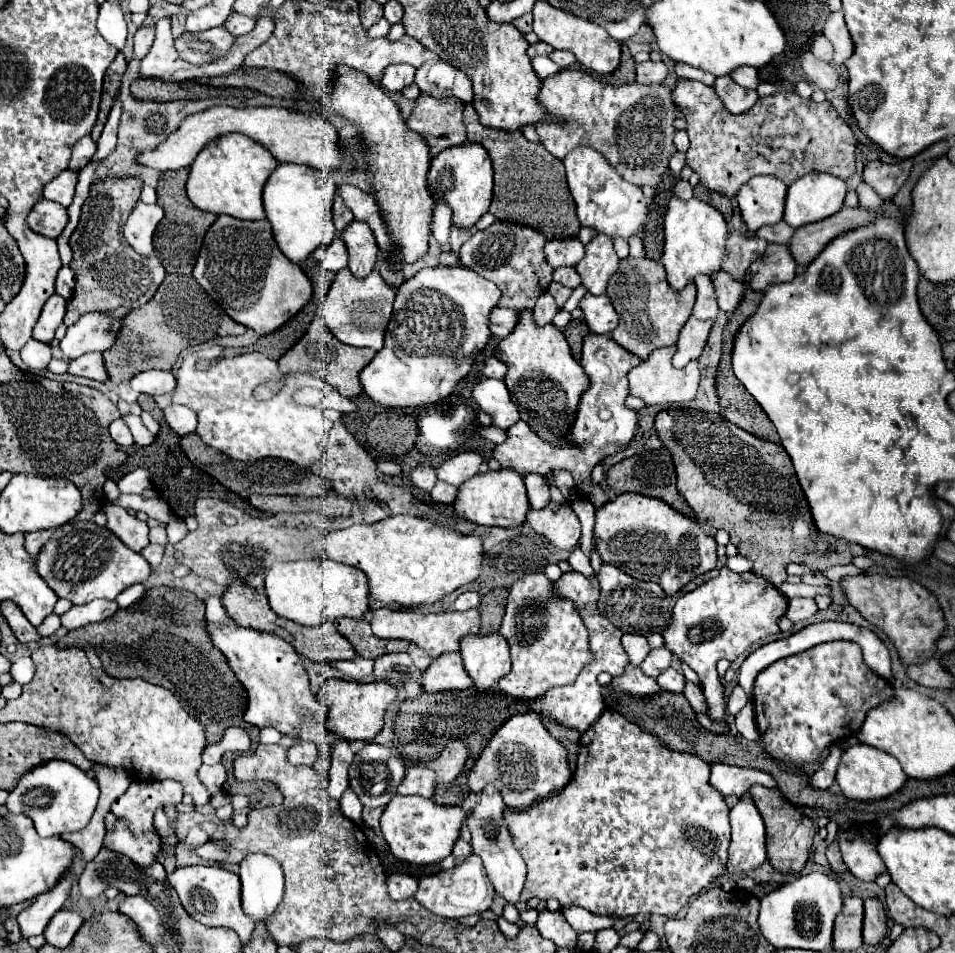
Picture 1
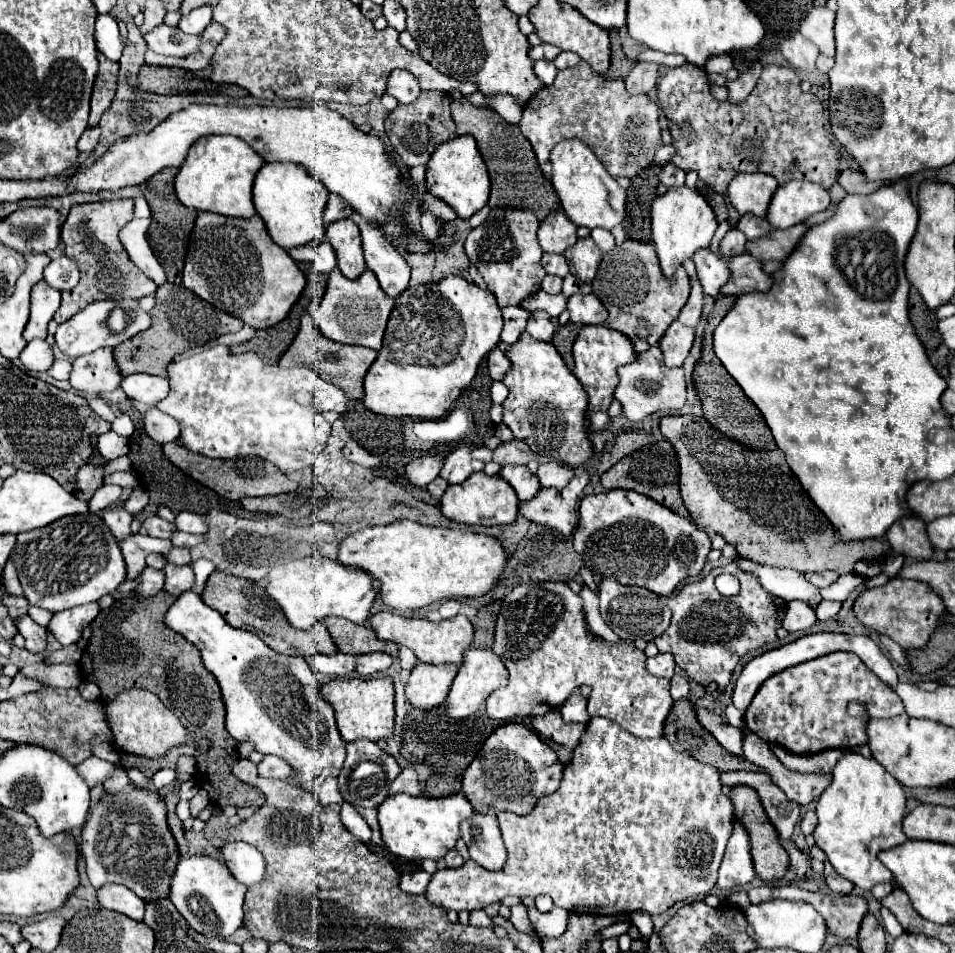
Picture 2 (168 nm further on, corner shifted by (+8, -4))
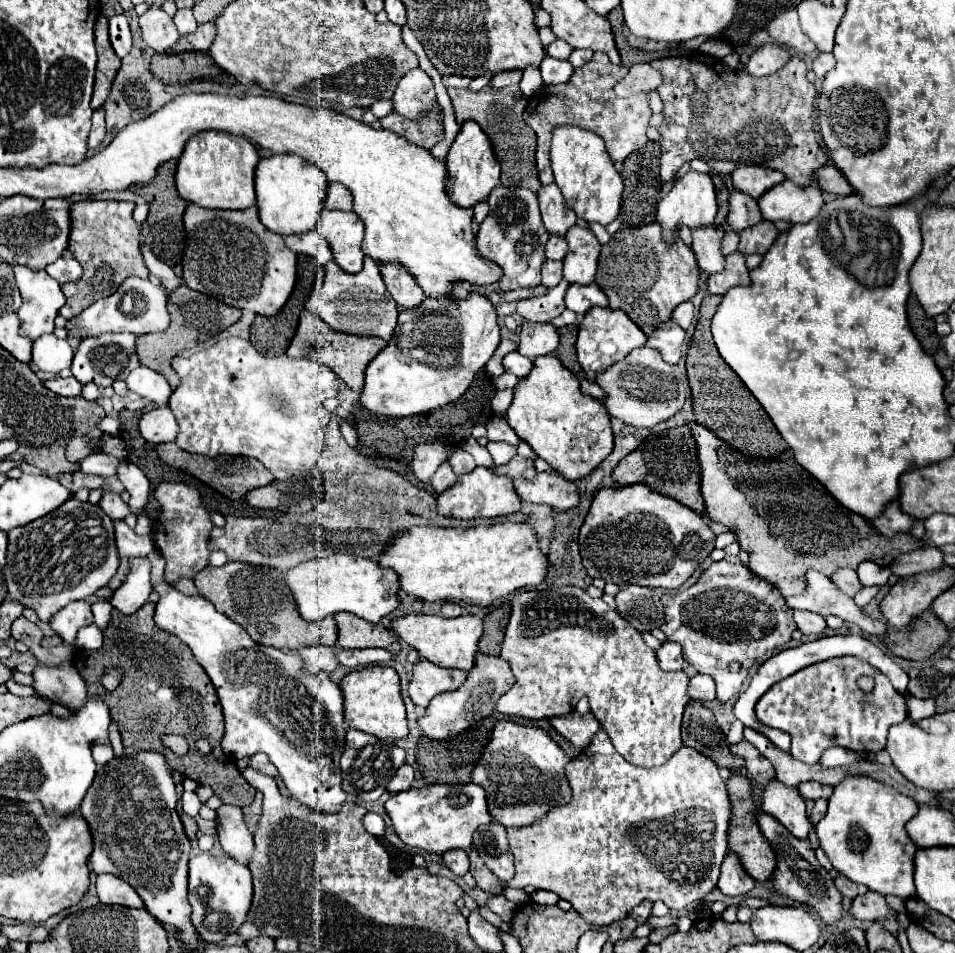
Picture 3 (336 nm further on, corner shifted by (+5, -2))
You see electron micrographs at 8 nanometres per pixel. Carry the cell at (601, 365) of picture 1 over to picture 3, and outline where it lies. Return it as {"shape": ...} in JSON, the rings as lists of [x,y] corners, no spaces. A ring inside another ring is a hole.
{"shape":[[[591,307],[581,323],[579,323],[579,335],[577,335],[577,359],[585,371],[585,377],[589,381],[595,381],[595,375],[607,369],[609,365],[623,361],[627,353],[631,353],[637,347],[643,347],[647,341],[647,335],[623,313],[621,309],[609,309],[609,307]]]}

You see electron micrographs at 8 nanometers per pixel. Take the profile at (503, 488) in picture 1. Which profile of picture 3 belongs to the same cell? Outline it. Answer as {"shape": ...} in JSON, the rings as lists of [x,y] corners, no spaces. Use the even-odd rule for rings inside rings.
{"shape":[[[475,467],[471,473],[461,475],[453,487],[443,491],[437,497],[437,511],[439,515],[445,517],[455,517],[455,519],[477,519],[477,517],[499,517],[499,515],[509,515],[517,513],[521,507],[521,499],[515,493],[513,481],[501,475],[495,475],[487,467]]]}

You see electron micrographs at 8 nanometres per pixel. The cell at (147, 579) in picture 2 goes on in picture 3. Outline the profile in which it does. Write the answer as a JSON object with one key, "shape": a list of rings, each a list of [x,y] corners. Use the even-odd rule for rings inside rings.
{"shape":[[[147,559],[131,561],[131,573],[127,575],[127,581],[123,581],[123,585],[111,597],[111,605],[117,611],[131,615],[147,603],[149,593],[153,591],[149,581],[149,569],[151,565]]]}

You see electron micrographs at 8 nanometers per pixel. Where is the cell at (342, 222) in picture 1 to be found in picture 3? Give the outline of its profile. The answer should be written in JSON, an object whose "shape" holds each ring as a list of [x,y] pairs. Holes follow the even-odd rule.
{"shape":[[[329,183],[327,189],[327,209],[341,209],[341,211],[351,211],[353,209],[353,195],[339,183]]]}

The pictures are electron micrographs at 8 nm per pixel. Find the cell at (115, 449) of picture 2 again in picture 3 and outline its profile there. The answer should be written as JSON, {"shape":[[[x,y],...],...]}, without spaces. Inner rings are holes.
{"shape":[[[121,461],[117,475],[119,475],[121,483],[125,485],[125,489],[129,491],[129,495],[131,495],[131,499],[129,499],[129,503],[127,503],[127,505],[131,507],[131,515],[137,517],[139,511],[147,505],[149,491],[151,491],[149,481],[147,481],[147,477],[139,471],[137,465],[127,463],[127,461]]]}

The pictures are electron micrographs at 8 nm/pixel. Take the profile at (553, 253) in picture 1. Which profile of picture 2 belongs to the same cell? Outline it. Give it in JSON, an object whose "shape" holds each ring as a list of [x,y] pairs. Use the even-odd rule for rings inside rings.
{"shape":[[[564,211],[550,213],[548,219],[540,223],[538,243],[544,253],[564,253],[568,247],[576,245],[576,225],[564,215]]]}

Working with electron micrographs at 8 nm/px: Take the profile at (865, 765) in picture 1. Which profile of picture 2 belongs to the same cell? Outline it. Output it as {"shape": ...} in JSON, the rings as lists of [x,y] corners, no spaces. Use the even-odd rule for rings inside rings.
{"shape":[[[846,753],[832,771],[830,787],[820,795],[816,805],[818,827],[816,845],[844,879],[870,891],[876,883],[892,883],[890,871],[878,861],[878,853],[904,843],[902,819],[906,807],[904,787],[872,757]]]}

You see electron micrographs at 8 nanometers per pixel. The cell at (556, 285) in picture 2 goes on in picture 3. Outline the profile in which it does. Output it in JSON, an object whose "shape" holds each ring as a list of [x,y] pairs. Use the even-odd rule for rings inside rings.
{"shape":[[[545,259],[543,269],[541,269],[541,275],[543,275],[543,285],[545,285],[545,287],[557,285],[557,283],[563,279],[563,263],[561,263],[561,261]]]}

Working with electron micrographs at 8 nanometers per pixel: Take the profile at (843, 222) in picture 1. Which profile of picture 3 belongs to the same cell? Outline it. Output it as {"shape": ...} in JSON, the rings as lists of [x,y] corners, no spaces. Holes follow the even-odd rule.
{"shape":[[[761,221],[753,229],[743,229],[741,231],[739,249],[741,249],[743,255],[751,255],[751,253],[765,255],[767,249],[777,239],[777,235],[779,235],[779,231],[777,231],[777,227],[771,221]]]}

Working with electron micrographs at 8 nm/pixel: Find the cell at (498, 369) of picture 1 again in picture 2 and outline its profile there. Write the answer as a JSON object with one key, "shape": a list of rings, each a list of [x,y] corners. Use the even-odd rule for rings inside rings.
{"shape":[[[500,347],[492,349],[490,355],[488,355],[488,375],[490,375],[494,381],[502,381],[508,369],[510,369],[510,361],[506,359],[504,351],[502,351]]]}

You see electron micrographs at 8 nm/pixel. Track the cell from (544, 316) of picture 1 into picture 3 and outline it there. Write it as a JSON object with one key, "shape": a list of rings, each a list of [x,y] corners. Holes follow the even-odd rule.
{"shape":[[[525,321],[521,325],[521,333],[519,333],[519,353],[535,359],[541,355],[549,355],[557,349],[559,345],[559,335],[557,329],[551,323],[533,323],[533,321]]]}

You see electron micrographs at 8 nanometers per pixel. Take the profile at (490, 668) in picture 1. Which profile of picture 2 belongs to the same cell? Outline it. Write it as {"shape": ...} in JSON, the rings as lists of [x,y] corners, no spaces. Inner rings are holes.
{"shape":[[[470,647],[464,653],[464,663],[460,665],[458,675],[456,675],[452,687],[450,687],[450,693],[448,693],[448,699],[444,703],[444,709],[446,709],[450,719],[472,717],[480,709],[480,705],[488,699],[488,695],[494,689],[504,687],[506,683],[508,683],[508,671],[506,671],[504,663],[500,661],[500,657],[492,649],[474,649],[474,647]]]}

